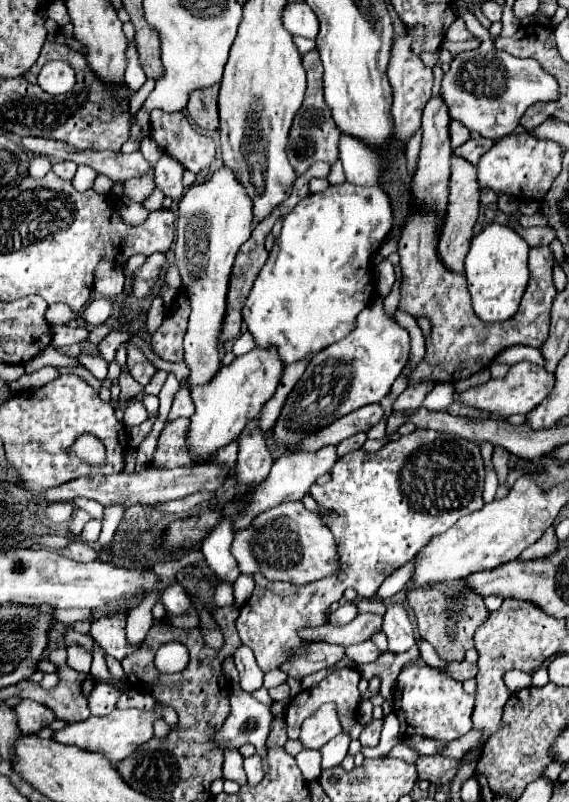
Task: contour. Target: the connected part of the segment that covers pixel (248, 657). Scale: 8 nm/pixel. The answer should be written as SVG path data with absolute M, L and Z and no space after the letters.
M241 647L235 653L235 665L239 669L239 683L245 693L253 693L263 685L263 673L249 647Z

